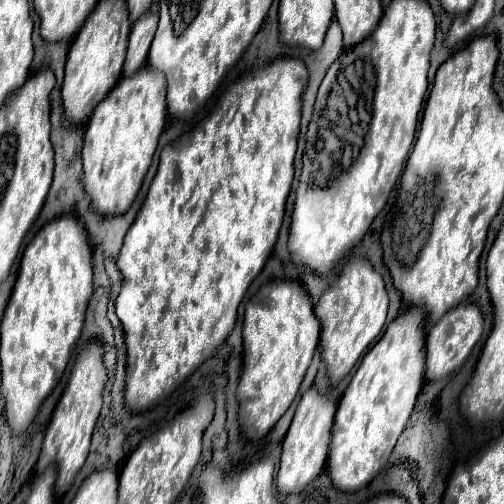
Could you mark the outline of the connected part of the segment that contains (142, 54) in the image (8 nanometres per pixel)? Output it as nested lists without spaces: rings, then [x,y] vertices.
[[[154,10],[146,12],[132,26],[130,42],[128,42],[128,56],[126,56],[126,62],[124,62],[124,76],[130,76],[130,74],[138,72],[146,64],[156,26],[158,26],[158,12],[154,12]]]

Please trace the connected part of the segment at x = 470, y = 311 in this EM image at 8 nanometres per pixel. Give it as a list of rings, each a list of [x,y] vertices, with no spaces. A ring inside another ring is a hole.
[[[460,304],[452,308],[430,332],[426,338],[426,380],[434,382],[448,376],[452,370],[464,364],[470,350],[478,342],[484,330],[484,318],[476,304]]]

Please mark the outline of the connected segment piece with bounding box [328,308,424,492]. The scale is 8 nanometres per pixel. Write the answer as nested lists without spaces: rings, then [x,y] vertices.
[[[424,308],[402,312],[384,336],[362,358],[334,416],[328,450],[328,474],[342,492],[356,492],[368,486],[384,468],[390,452],[406,428],[424,384]]]

